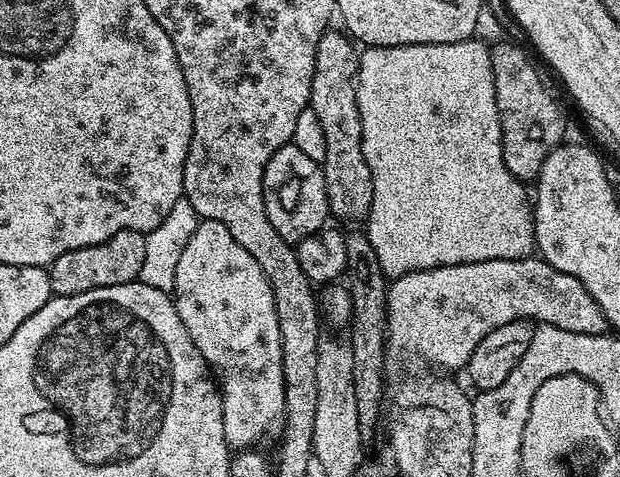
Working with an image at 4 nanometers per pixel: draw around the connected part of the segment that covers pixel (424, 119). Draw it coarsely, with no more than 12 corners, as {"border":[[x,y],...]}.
{"border":[[366,47],[366,236],[391,280],[525,259],[490,47]]}

